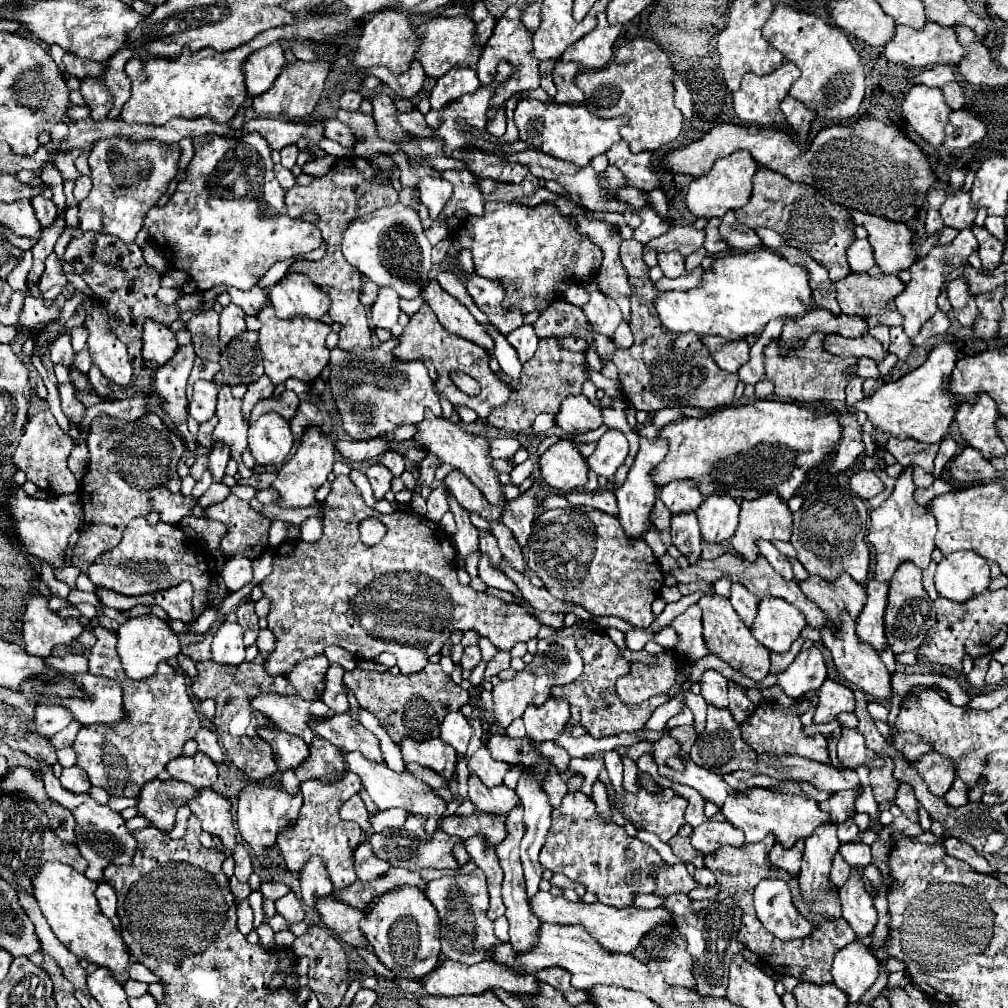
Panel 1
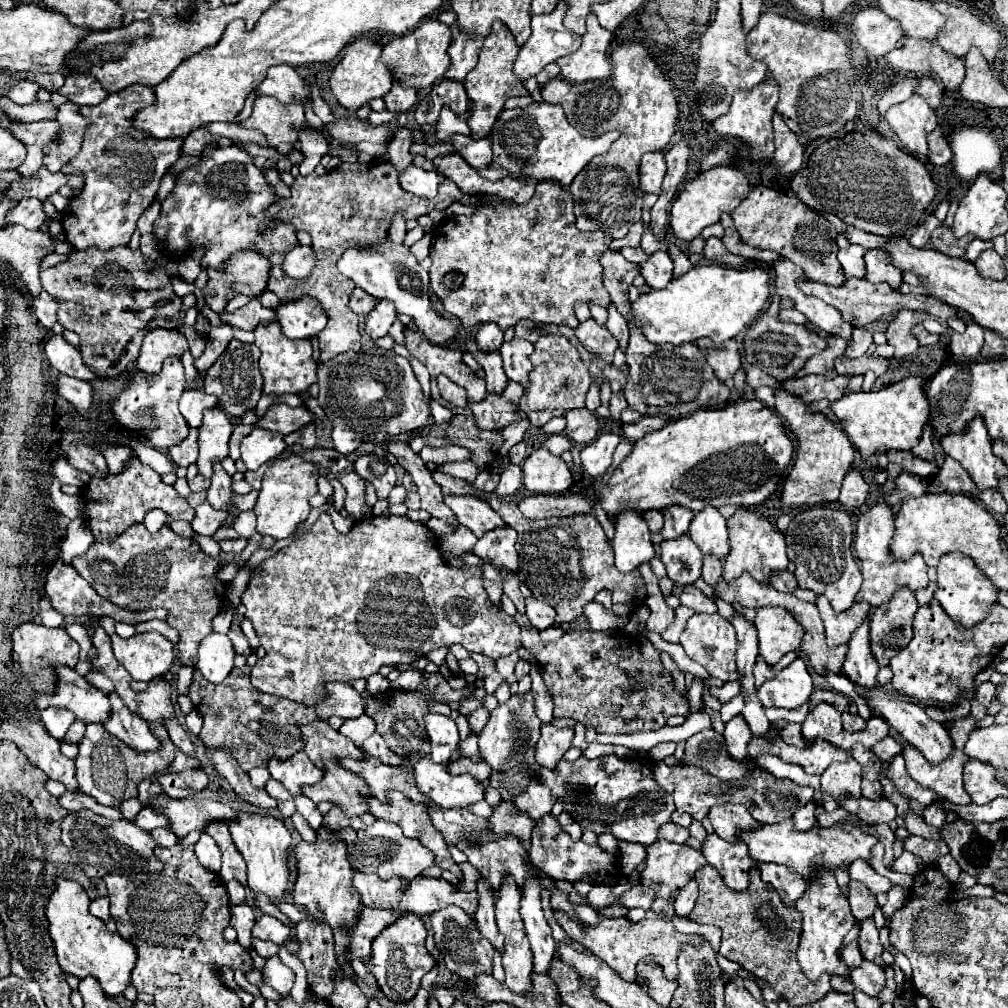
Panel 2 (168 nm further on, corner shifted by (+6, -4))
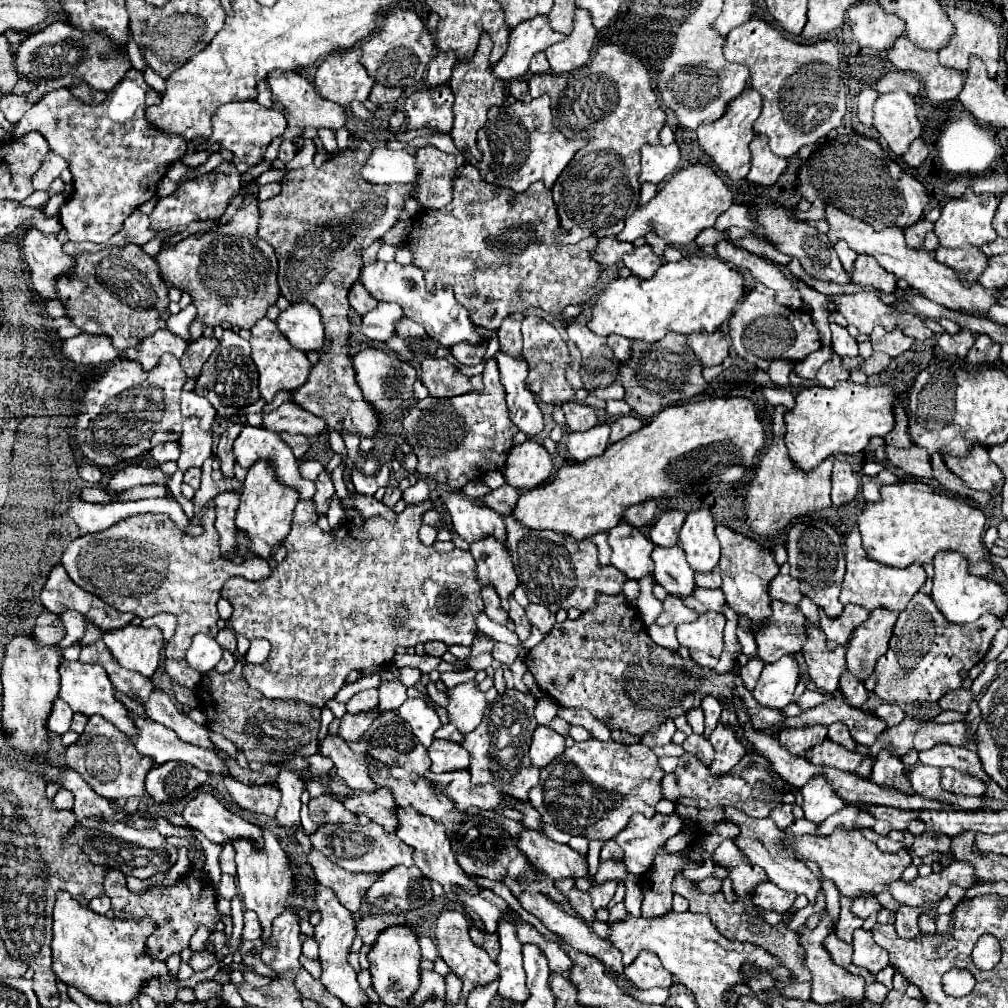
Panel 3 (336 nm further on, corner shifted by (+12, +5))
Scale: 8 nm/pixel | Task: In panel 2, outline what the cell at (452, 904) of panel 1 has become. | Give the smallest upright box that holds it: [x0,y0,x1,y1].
[430,905,494,983]

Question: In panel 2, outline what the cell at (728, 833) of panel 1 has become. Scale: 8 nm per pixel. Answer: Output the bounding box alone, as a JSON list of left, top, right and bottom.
[700,833,754,889]

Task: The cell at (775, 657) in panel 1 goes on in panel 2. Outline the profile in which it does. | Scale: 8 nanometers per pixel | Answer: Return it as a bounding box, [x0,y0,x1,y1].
[754,657,774,687]

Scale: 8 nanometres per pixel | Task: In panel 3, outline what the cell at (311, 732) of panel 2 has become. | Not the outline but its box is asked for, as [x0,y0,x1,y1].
[320,734,378,792]

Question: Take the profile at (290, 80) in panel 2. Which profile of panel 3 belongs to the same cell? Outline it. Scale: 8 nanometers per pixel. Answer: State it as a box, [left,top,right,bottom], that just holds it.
[266,72,346,140]

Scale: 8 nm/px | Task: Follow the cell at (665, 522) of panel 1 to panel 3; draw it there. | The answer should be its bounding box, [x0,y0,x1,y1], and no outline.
[622,500,656,526]

